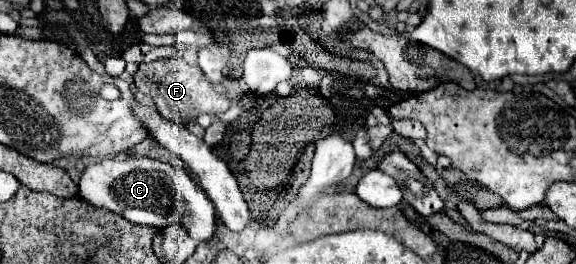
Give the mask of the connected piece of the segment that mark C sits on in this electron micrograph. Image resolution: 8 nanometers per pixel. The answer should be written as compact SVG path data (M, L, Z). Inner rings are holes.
M107 158L99 164L91 164L81 176L79 194L93 206L123 214L133 224L149 224L161 228L181 222L187 226L191 238L211 242L215 236L215 206L209 196L191 180L187 172L159 160Z

